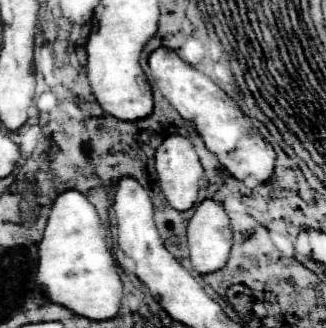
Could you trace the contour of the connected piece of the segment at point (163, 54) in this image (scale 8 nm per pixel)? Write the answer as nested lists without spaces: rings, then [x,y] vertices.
[[[156,48],[148,56],[150,72],[160,88],[162,96],[178,110],[178,114],[190,122],[194,122],[198,134],[202,136],[206,148],[218,156],[222,166],[238,180],[246,176],[254,176],[258,182],[266,182],[272,176],[276,154],[272,146],[260,136],[260,132],[252,126],[250,118],[244,116],[240,106],[206,74],[196,70],[194,66],[180,60],[180,56],[170,48]]]

